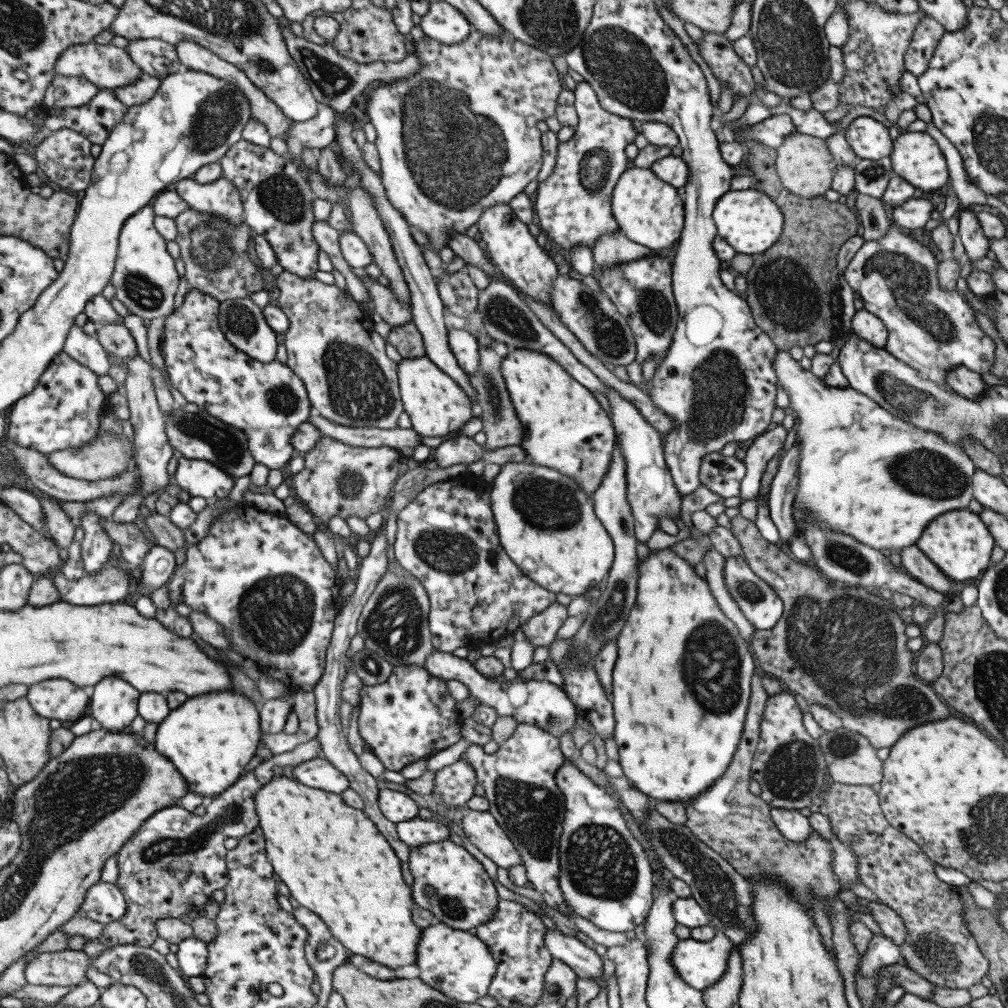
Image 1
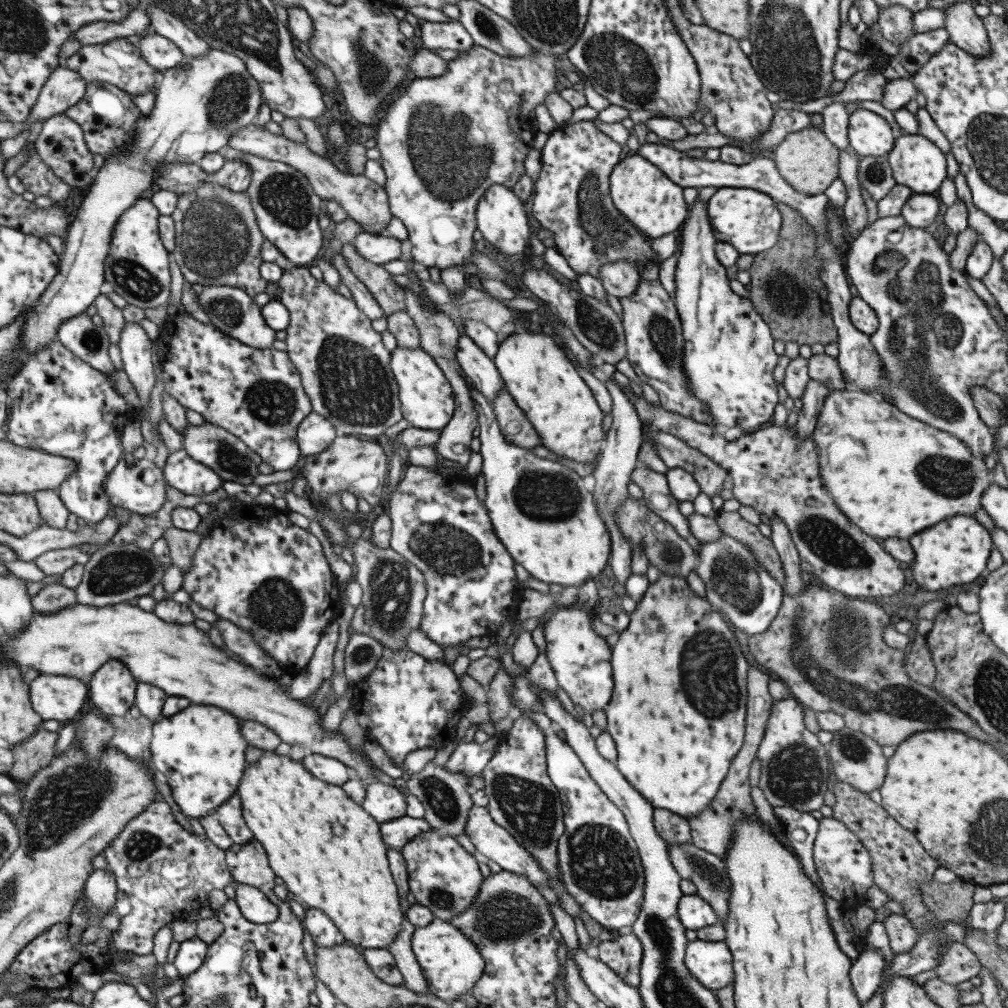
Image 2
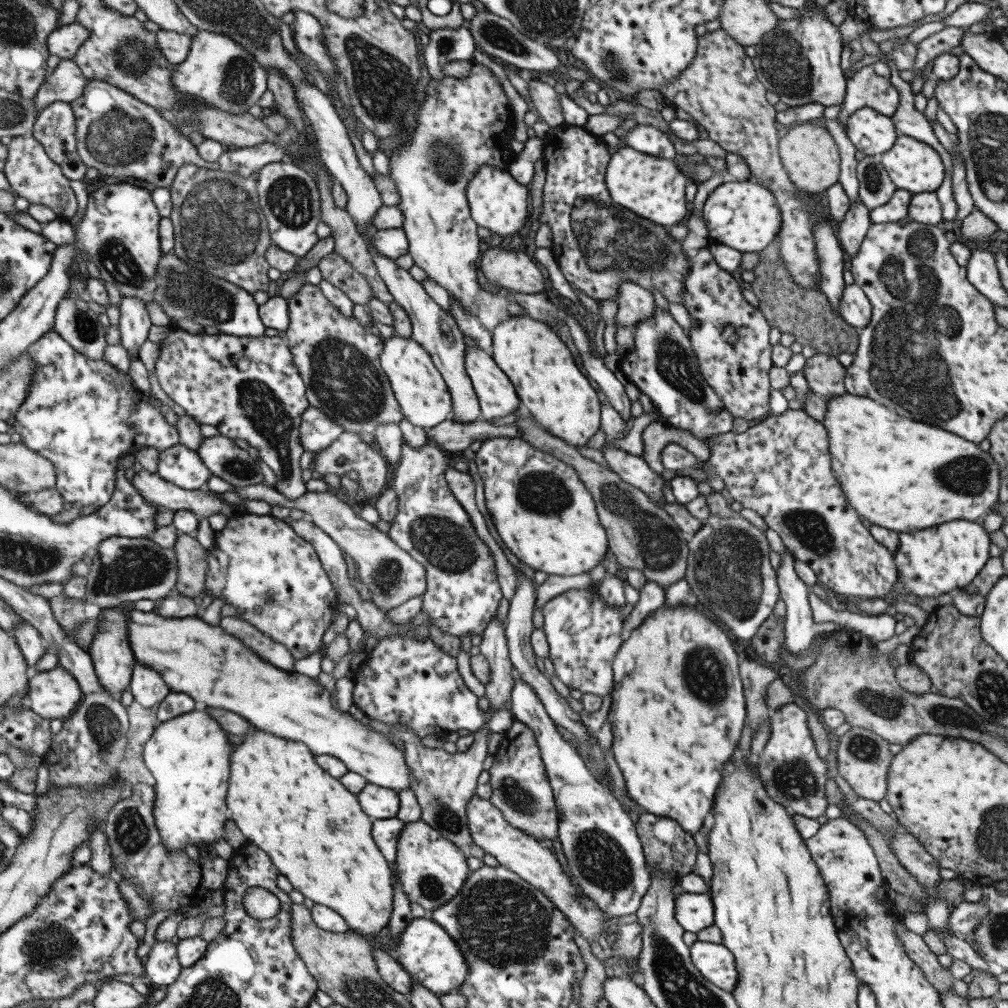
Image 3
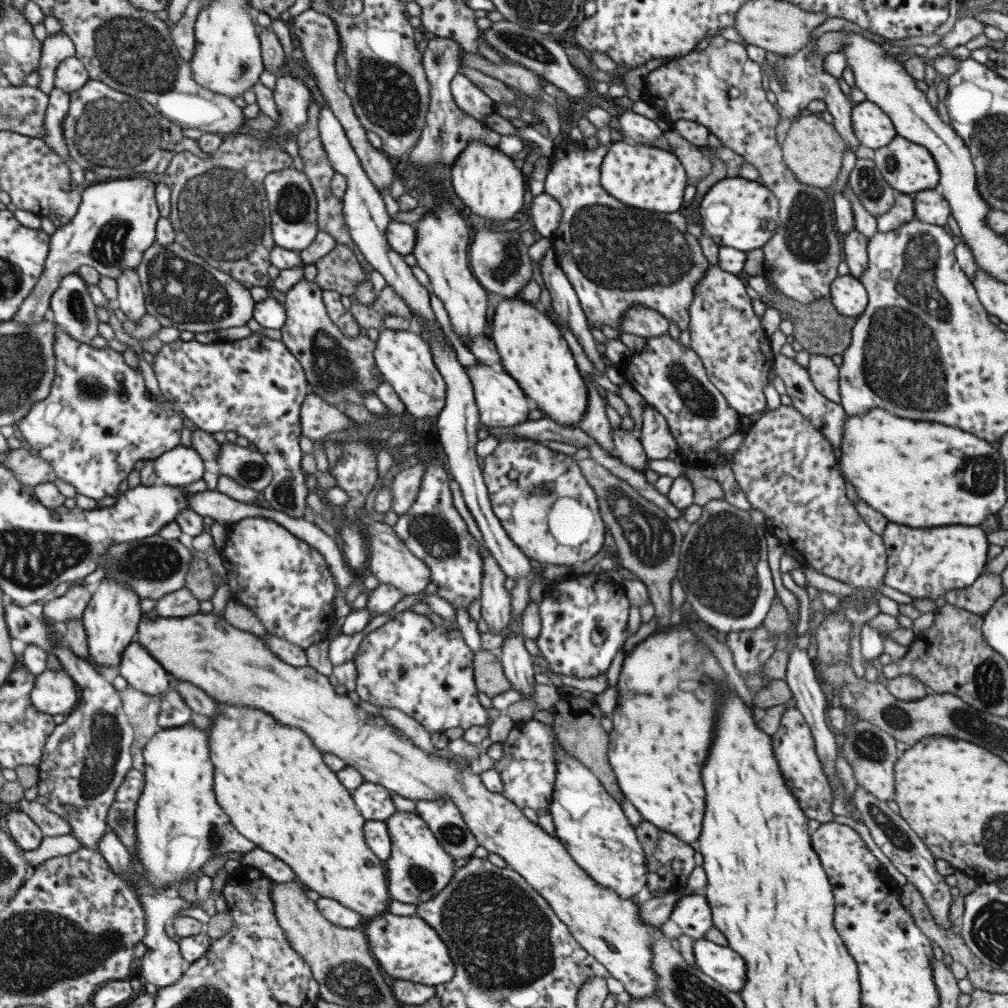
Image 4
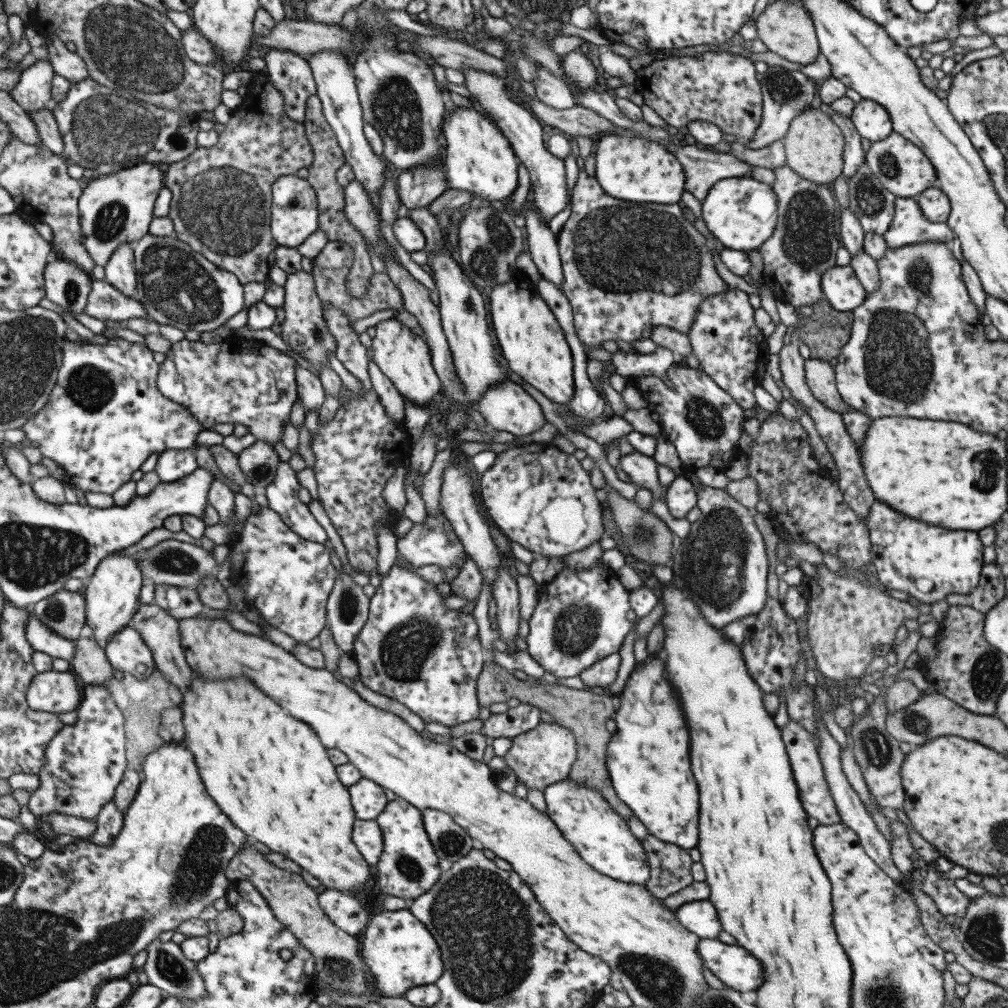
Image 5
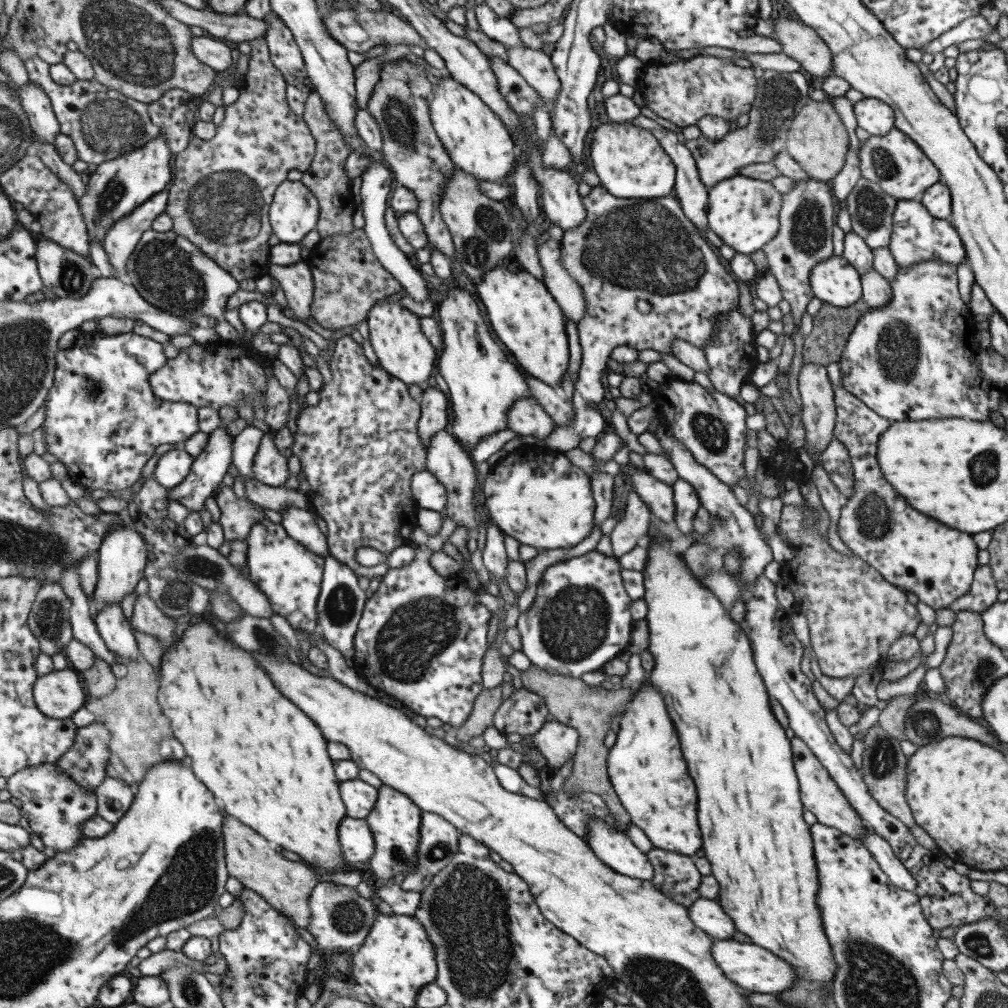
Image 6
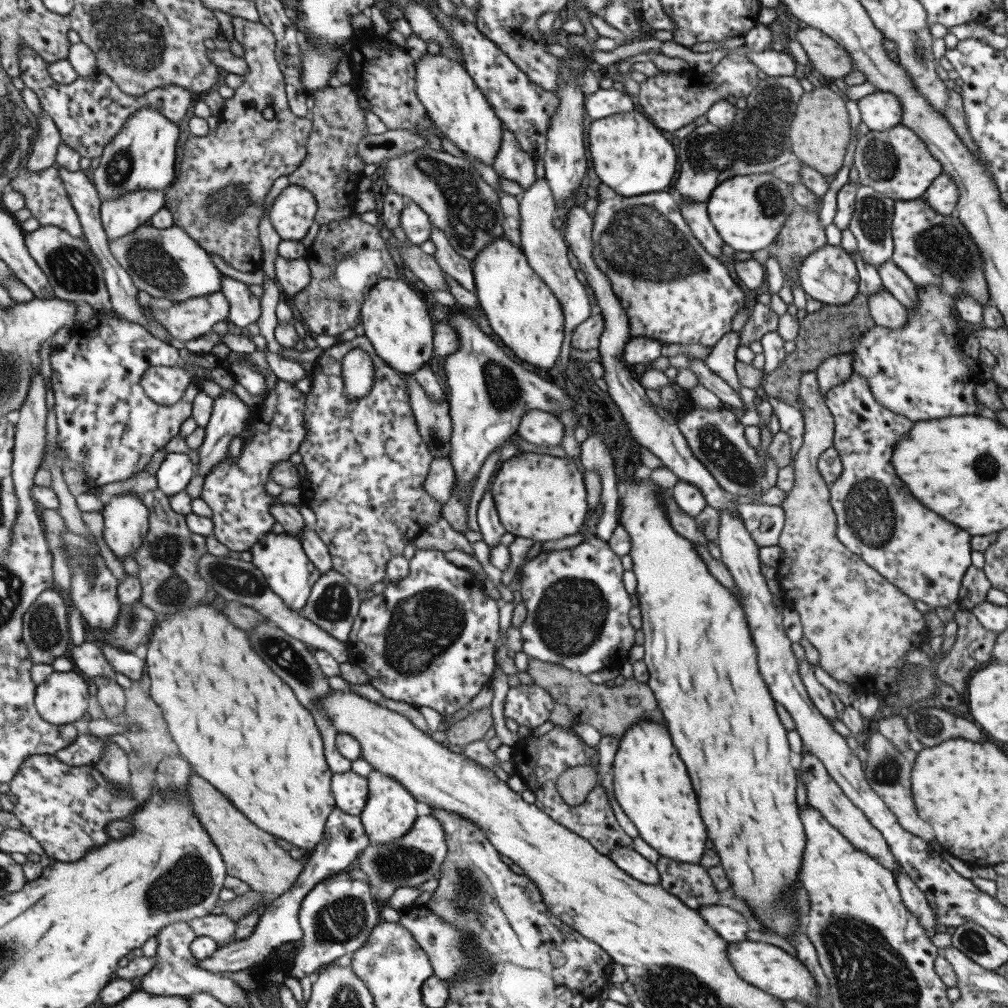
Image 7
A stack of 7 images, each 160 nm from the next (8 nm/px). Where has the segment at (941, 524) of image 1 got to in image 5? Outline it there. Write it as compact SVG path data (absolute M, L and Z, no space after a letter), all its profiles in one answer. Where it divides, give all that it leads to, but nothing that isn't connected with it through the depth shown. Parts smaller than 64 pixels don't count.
M873 501L869 514L863 518L869 532L869 542L872 546L872 562L875 566L877 580L886 589L901 590L908 596L913 596L919 602L932 604L937 600L943 600L950 594L969 594L977 586L982 561L983 545L977 540L975 532L965 530L945 530L939 526L927 526L923 522L917 522L913 518L901 516L899 512L889 510L885 504Z

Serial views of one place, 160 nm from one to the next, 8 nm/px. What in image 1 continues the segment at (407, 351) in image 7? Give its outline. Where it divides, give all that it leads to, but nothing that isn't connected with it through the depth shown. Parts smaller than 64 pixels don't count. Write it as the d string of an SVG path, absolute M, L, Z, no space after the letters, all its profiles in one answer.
M419 356L411 360L403 358L397 364L402 409L410 418L410 428L417 434L427 438L443 438L459 430L471 418L473 410L469 398L452 378L433 364L433 361L426 356Z

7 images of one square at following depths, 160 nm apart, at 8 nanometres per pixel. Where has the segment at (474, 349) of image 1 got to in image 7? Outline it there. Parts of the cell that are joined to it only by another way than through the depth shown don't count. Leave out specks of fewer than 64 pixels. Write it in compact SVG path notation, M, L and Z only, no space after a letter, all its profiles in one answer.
M533 409L521 415L515 433L529 444L549 446L560 444L563 431L555 415Z

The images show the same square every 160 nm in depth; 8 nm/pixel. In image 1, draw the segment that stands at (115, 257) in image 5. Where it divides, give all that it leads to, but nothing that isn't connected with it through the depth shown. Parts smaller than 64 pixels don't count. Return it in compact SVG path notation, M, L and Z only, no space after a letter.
M138 354L124 359L126 364L126 377L122 393L127 397L127 408L129 409L129 422L132 426L132 460L136 470L136 480L138 487L136 491L129 495L120 503L111 514L110 521L127 524L132 522L138 515L139 506L143 502L143 498L155 490L164 490L170 483L170 477L167 475L167 462L173 456L173 447L168 443L166 434L164 433L164 415L157 405L155 394L153 393L153 385L150 376L154 374L151 366L147 365Z

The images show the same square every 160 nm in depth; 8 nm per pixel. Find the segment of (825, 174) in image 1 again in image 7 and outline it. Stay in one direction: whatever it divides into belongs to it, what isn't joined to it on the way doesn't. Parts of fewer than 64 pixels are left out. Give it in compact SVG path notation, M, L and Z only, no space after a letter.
M815 84L810 92L801 95L796 102L788 132L790 151L801 164L810 166L824 177L836 174L843 164L843 154L849 137L849 117L844 96L833 87Z

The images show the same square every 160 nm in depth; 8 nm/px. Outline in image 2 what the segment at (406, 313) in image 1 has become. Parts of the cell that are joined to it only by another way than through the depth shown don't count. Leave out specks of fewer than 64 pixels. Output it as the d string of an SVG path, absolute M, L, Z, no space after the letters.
M350 243L343 244L340 254L345 259L349 272L355 275L381 307L385 318L393 312L406 309L401 288L393 281L392 275L385 272L380 265L372 264L365 258L359 257Z

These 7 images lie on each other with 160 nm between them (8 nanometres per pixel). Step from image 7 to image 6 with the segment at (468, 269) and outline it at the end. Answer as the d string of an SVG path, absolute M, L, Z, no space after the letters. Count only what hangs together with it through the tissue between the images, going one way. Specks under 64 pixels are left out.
M402 59L397 60L395 63L385 63L380 69L378 80L374 84L366 102L365 110L371 114L375 124L377 124L382 140L380 151L384 156L385 162L389 164L392 177L397 182L401 182L405 188L411 189L417 197L418 207L414 213L421 221L427 242L431 243L437 249L437 252L442 252L445 260L453 262L455 260L455 252L452 238L441 218L439 208L442 188L444 188L448 178L450 178L453 164L441 141L437 138L430 121L428 97L432 94L432 87L433 84L427 81L423 69L421 70L417 64L409 63Z

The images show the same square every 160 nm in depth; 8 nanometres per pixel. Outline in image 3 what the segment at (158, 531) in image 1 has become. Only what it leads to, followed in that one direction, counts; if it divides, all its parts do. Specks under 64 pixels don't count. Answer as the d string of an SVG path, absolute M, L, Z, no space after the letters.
M182 533L178 534L171 549L176 559L176 583L167 595L172 596L176 593L192 599L204 590L207 570L205 549L194 537Z

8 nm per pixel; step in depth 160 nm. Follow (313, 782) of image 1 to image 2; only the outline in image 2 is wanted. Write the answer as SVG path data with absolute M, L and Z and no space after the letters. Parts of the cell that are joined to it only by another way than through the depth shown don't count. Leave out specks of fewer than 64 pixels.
M306 754L300 762L313 777L327 784L341 787L352 777L349 769L333 758L327 758L319 754Z

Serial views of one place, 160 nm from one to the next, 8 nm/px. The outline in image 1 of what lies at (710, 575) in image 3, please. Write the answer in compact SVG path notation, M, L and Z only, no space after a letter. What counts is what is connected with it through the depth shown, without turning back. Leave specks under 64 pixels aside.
M741 555L725 557L723 578L724 587L729 591L732 601L755 629L769 630L780 619L782 615L781 600L765 581L753 574Z

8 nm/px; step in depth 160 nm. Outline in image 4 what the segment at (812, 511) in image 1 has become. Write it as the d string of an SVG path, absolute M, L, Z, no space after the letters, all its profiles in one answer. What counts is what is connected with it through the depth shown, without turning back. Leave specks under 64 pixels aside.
M871 408L863 415L845 417L837 450L840 471L853 486L856 496L869 508L879 510L893 524L905 524L909 528L947 524L977 526L986 516L997 514L1006 501L1004 464L998 450L986 440L954 426L911 422L908 418L897 418L885 409Z

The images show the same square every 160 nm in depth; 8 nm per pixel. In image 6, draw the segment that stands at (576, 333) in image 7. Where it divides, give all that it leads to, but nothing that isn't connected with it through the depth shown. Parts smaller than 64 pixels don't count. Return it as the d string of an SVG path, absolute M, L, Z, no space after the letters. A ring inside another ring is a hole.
M600 184L590 188L589 193L581 197L581 204L585 209L585 218L575 228L563 231L562 240L560 243L561 250L561 265L563 269L567 271L567 275L571 276L571 279L581 287L581 293L585 298L585 310L581 320L576 324L577 340L581 347L581 362L579 370L577 371L576 380L573 380L573 394L571 403L573 404L573 414L571 420L565 426L554 425L553 430L544 438L544 442L549 449L554 449L557 452L564 452L577 447L577 444L583 440L583 438L598 437L604 430L605 421L600 413L593 411L591 408L587 408L589 404L600 404L603 400L603 382L601 382L601 372L605 368L605 362L610 358L610 352L616 346L628 346L635 350L645 350L645 348L651 348L657 352L670 352L670 346L673 340L687 341L689 344L702 348L708 345L708 341L717 334L717 316L721 314L727 314L729 309L738 307L739 291L733 275L727 274L725 268L721 266L715 252L707 244L707 240L694 227L694 224L682 213L681 207L676 199L672 196L663 196L661 198L645 198L625 200L622 198L613 198ZM644 300L649 304L649 312L643 314L637 310L637 302Z

